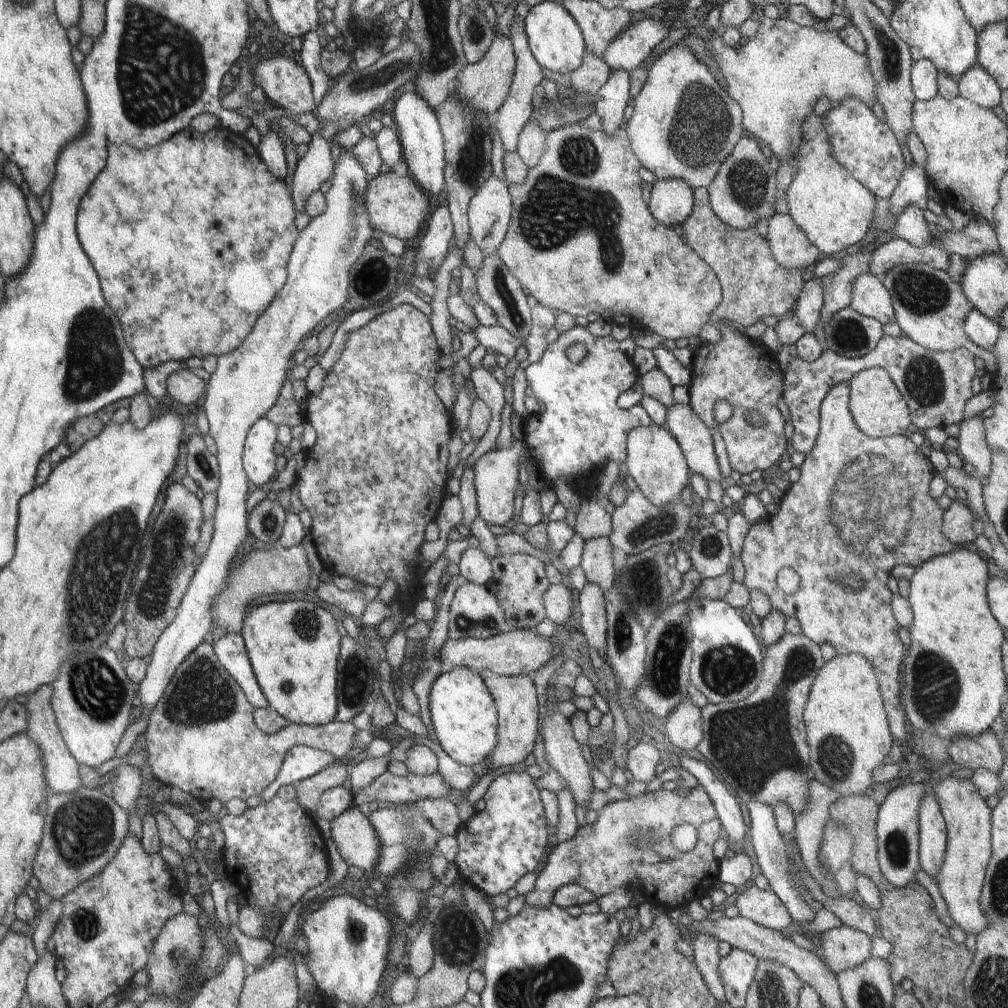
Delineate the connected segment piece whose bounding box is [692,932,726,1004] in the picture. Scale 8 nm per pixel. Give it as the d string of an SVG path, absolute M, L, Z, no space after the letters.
M700 932L692 946L695 955L694 966L702 974L702 978L704 978L704 982L706 982L712 996L718 1004L721 1004L726 1002L726 998L724 986L722 986L722 981L718 976L718 966L721 959L720 954L718 954L718 944L720 944L720 940L716 940L714 936Z

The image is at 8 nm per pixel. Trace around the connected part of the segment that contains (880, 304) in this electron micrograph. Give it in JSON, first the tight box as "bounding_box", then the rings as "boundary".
{"bounding_box":[851,273,895,326],"boundary":[[[862,273],[852,280],[851,307],[860,314],[880,321],[884,326],[888,322],[895,322],[894,307],[888,289],[880,282],[877,276]]]}

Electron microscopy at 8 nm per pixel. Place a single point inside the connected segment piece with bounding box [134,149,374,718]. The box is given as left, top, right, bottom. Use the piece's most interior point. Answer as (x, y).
(246, 383)

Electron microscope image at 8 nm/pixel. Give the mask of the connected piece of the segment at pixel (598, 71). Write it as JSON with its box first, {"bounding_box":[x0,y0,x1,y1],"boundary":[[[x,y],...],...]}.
{"bounding_box":[570,51,611,95],"boundary":[[[586,51],[582,64],[570,73],[570,90],[579,95],[595,95],[606,84],[611,73],[603,58]]]}

